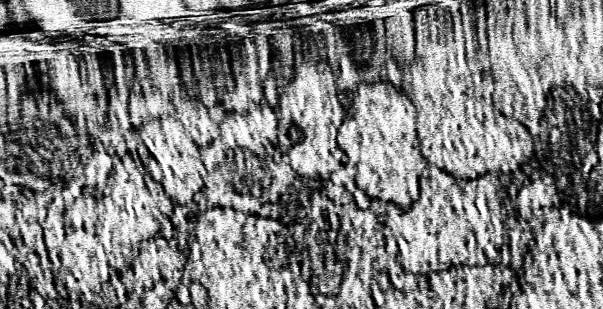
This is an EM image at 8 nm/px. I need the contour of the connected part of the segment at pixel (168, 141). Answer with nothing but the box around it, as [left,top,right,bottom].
[138,119,206,203]

